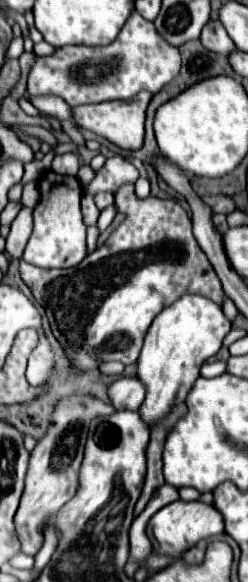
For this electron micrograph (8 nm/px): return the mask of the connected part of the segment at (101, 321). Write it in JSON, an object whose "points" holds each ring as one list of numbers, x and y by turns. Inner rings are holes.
{"points":[[127,183,115,193,115,205,117,211,125,213,125,219,115,227,103,245,99,245,81,261,81,265,69,269,41,269,27,263,25,259,19,259,21,279,31,289,35,301,45,309,55,339,63,345,65,355,71,357,73,373,97,369,107,361,121,361,123,365,135,363,153,317,185,291,201,293,219,305,223,301,221,281,213,273,209,259,191,233,191,219,187,211,177,201,159,199,153,195,141,199,135,195,135,185]]}

